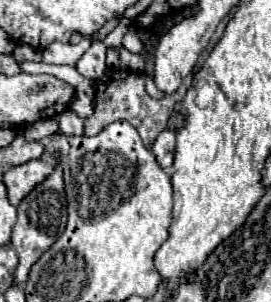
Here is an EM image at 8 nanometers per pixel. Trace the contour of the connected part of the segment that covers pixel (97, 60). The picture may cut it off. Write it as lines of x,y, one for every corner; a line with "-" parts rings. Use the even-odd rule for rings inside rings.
96,40
84,56
78,60
76,70
90,80
98,80
106,72
106,46
102,46
100,40

